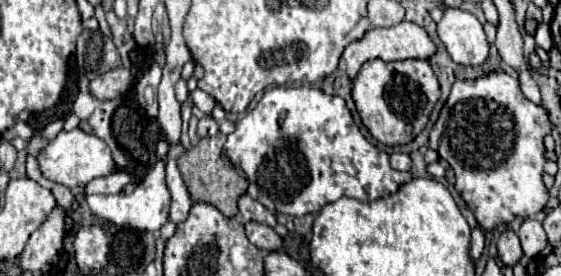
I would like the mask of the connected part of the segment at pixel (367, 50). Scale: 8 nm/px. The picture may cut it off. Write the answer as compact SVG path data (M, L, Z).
M401 21L393 27L387 29L369 29L361 39L351 41L345 49L343 49L343 59L347 63L347 75L351 79L355 79L355 75L359 73L361 65L369 59L383 59L383 61L403 61L403 59L427 59L437 51L435 43L429 39L429 35L425 33L423 27L409 23L409 21Z

